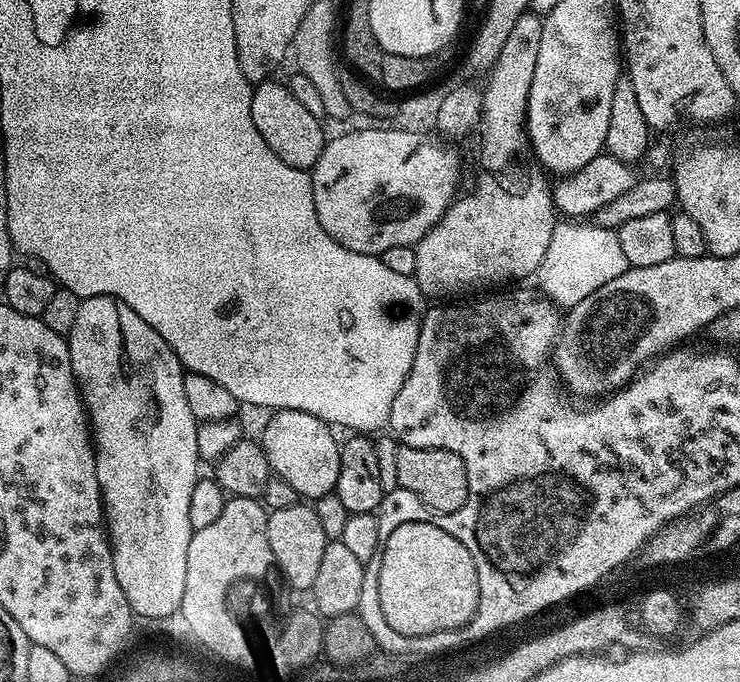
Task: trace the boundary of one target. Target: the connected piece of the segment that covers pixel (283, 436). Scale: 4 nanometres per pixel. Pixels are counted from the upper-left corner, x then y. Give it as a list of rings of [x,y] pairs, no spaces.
[[[282,408],[269,416],[272,417],[265,422],[264,429],[258,435],[258,443],[272,467],[273,477],[288,483],[300,498],[307,498],[312,502],[320,496],[333,495],[338,482],[341,446],[341,441],[336,440],[332,433],[335,432],[333,425],[302,410]]]

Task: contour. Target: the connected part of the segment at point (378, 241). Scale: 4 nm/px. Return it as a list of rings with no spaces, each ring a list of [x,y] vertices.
[[[391,126],[381,127],[360,128],[357,132],[344,132],[341,136],[334,137],[333,140],[331,137],[325,143],[318,162],[310,170],[312,189],[314,190],[314,206],[318,210],[318,218],[322,222],[322,226],[330,234],[330,238],[334,238],[334,242],[346,246],[346,250],[354,250],[358,254],[379,257],[386,250],[390,250],[390,246],[415,246],[419,243],[420,239],[443,218],[453,201],[457,199],[456,187],[460,184],[460,160],[456,157],[456,152],[452,149],[455,147],[451,143],[445,142],[436,134],[411,132]]]

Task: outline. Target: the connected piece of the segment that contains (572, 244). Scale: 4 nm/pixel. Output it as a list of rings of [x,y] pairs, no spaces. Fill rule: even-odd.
[[[560,222],[540,264],[539,287],[553,304],[567,310],[582,302],[582,298],[590,298],[590,294],[606,286],[606,282],[614,282],[614,278],[627,269],[626,254],[622,254],[615,230],[600,228],[594,222]]]

